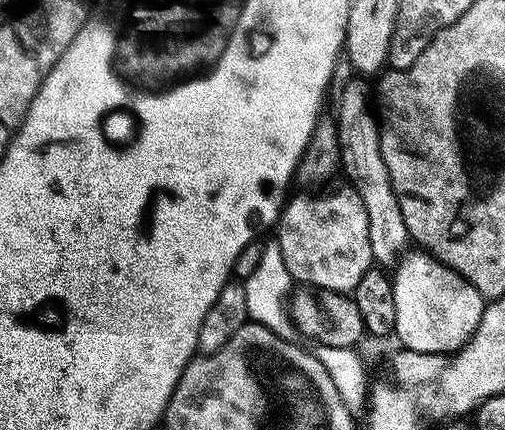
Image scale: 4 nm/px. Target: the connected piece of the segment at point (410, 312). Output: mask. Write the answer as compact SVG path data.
M416 252L395 270L396 339L406 350L431 355L456 354L481 324L487 301L471 283L425 252Z

